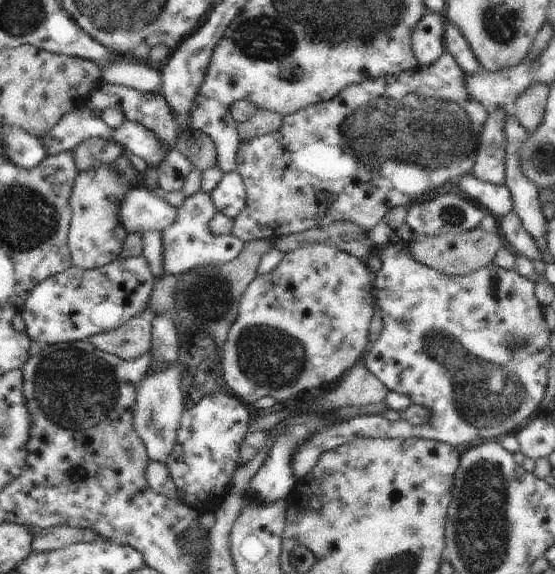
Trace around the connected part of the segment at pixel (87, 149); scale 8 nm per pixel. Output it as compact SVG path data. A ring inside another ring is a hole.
M88 138L73 150L73 159L78 171L97 169L114 163L122 156L123 147L111 139Z

